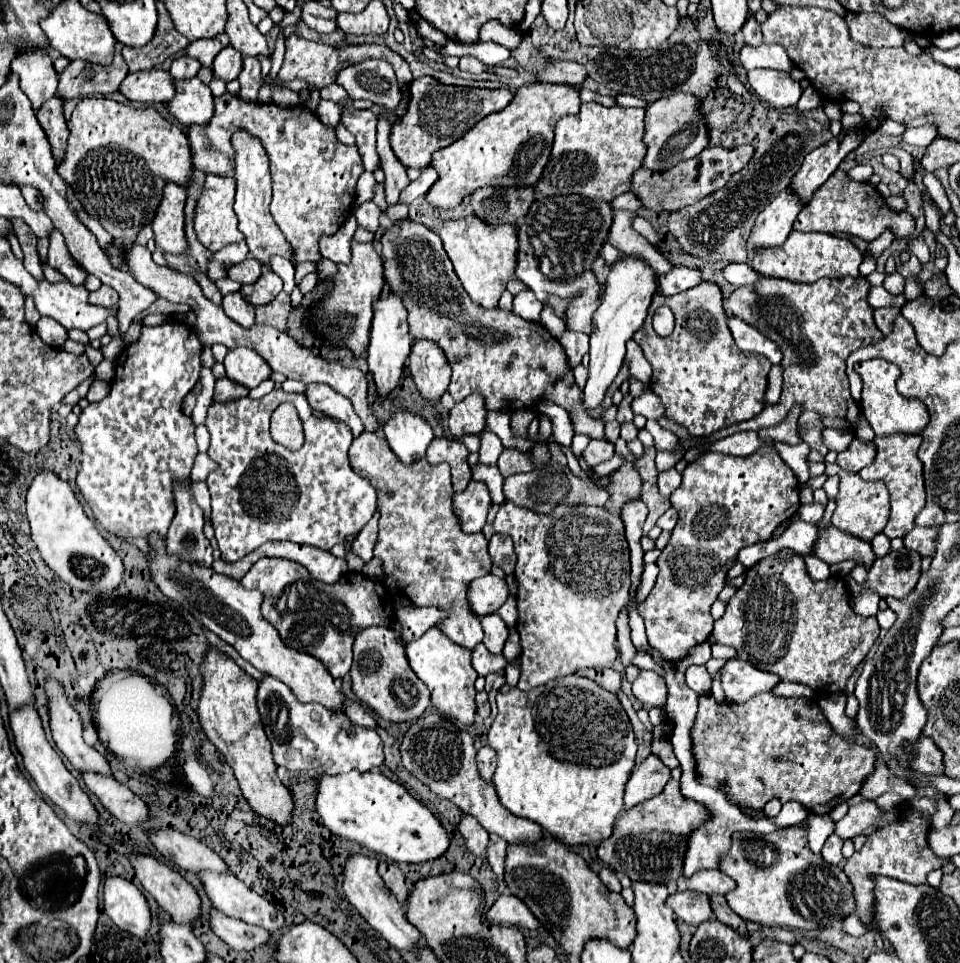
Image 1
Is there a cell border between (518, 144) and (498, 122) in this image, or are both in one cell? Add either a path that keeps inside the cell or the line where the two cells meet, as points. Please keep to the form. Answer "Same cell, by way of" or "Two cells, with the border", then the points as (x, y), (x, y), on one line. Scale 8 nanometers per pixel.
Same cell, by way of (505, 133)

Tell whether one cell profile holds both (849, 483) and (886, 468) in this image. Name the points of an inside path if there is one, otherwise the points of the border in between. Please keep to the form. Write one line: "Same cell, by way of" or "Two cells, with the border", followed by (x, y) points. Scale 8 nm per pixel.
Two cells, with the border (858, 473), (862, 480), (884, 482), (886, 488), (888, 489), (891, 510), (890, 519), (888, 520), (888, 523), (886, 524), (884, 531)

